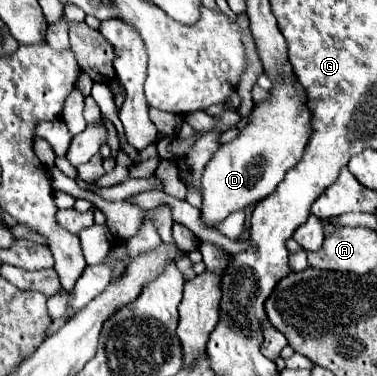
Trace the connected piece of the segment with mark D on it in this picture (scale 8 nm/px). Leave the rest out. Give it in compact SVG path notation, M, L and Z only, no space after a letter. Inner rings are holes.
M292 85L270 89L270 99L254 105L250 123L240 131L238 139L222 145L206 165L202 175L202 221L214 227L232 211L244 209L268 197L284 179L286 171L294 167L310 139L310 109L302 103L300 91Z

